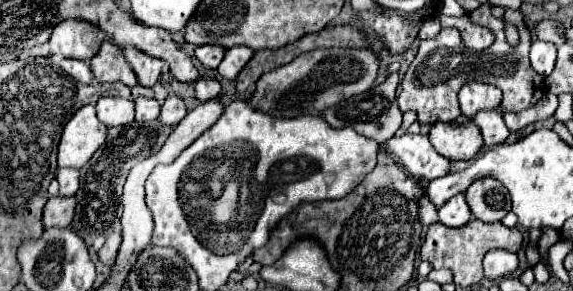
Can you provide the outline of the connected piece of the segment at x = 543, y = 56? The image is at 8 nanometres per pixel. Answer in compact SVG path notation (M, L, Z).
M534 40L530 50L530 66L534 68L534 72L540 74L542 78L548 78L554 70L554 64L556 64L556 46L550 42Z

